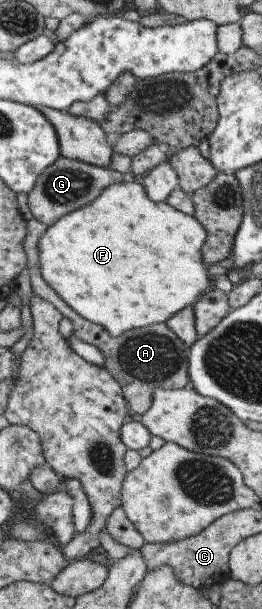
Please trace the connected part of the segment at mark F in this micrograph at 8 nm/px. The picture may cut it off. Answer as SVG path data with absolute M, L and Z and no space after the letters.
M126 178L121 183L113 183L109 187L105 187L105 191L101 191L101 195L97 195L97 199L93 203L87 203L87 206L71 211L67 215L63 215L61 219L57 219L51 226L46 227L43 235L39 237L37 252L39 253L39 268L41 278L61 299L75 311L79 317L83 317L86 321L99 325L104 331L111 336L119 336L128 330L138 330L139 328L148 327L157 323L165 323L171 315L175 315L177 311L181 311L183 307L192 307L193 303L211 289L212 275L208 273L208 266L201 259L201 247L207 237L207 231L191 216L176 211L166 202L153 203L145 194L141 182L137 178Z

